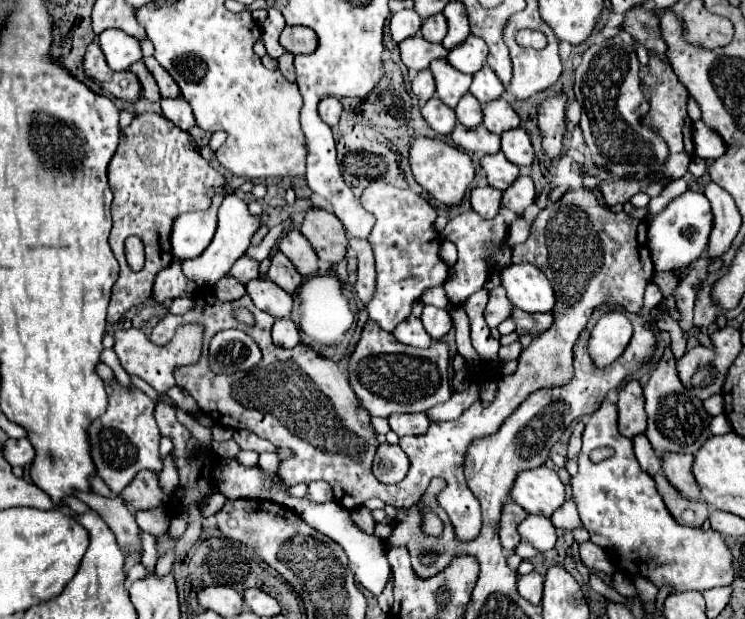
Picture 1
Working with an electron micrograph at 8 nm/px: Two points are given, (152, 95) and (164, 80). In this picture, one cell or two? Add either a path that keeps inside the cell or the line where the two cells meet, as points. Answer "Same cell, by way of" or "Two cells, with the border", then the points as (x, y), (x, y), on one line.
Two cells, with the border (141, 60), (145, 64), (145, 67), (151, 72), (151, 75), (153, 75), (153, 77), (155, 78), (158, 88), (160, 89), (160, 94), (162, 98)

